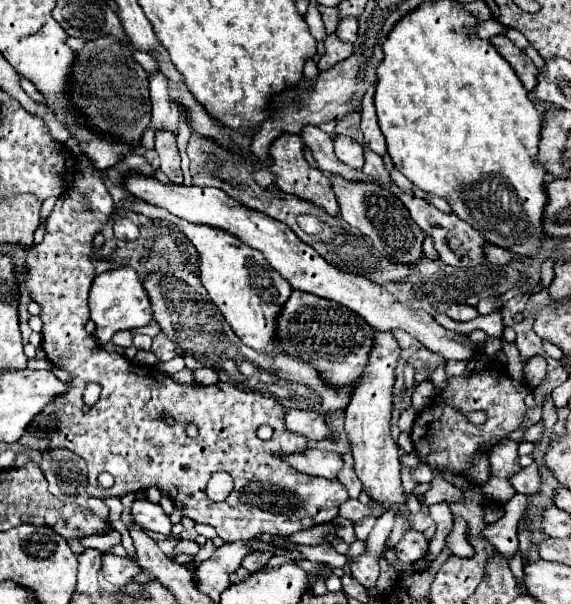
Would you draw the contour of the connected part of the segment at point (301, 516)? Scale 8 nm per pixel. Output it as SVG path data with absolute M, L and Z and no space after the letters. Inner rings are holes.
M85 154L77 156L75 186L73 186L67 194L63 194L63 196L57 200L57 204L55 204L55 208L53 208L51 216L47 218L47 232L45 232L43 242L41 242L39 246L33 246L33 248L29 250L29 254L27 254L27 258L25 258L25 288L27 288L29 296L31 296L31 300L35 300L35 302L41 306L41 314L39 314L39 316L41 316L41 320L43 320L43 332L41 332L43 342L41 342L41 348L45 350L47 360L49 360L55 368L63 368L63 370L71 372L71 374L73 374L73 380L69 382L69 392L67 392L67 394L63 394L63 396L55 398L55 402L51 402L51 406L47 406L41 414L37 414L37 416L31 420L31 424L27 426L27 430L25 430L23 438L21 438L21 444L23 444L23 446L27 446L27 448L31 448L31 450L37 450L37 452L47 450L47 448L67 448L67 450L71 450L71 452L79 454L79 456L87 462L87 470L89 470L89 486L87 486L87 494L89 494L89 496L95 496L95 498L125 496L125 494L129 494L129 492L143 492L143 490L147 490L149 486L157 486L163 494L167 494L167 496L173 500L173 504L175 504L175 508L177 508L177 510L183 510L183 514L185 514L185 516L189 516L193 522L203 522L203 524L213 526L213 528L217 530L217 536L219 536L219 538L223 538L225 542L235 542L235 540L245 540L245 538L249 540L249 538L255 538L257 534L263 534L263 532L267 532L267 534L279 534L279 536L291 536L291 534L295 534L295 532L299 532L299 530L307 530L307 528L317 526L317 524L333 522L333 520L337 518L337 514L339 514L339 506L341 506L343 502L347 502L347 500L349 500L347 488L345 488L339 480L335 480L335 482L327 482L327 478L319 480L319 478L315 478L315 476L301 474L301 472L293 470L293 468L291 468L287 462L283 462L281 458L273 456L273 452L279 452L279 450L283 450L283 452L289 452L289 454L291 454L291 452L301 452L303 448L307 448L307 438L303 438L303 436L299 436L299 434L291 434L291 432L287 430L287 426L285 426L285 422L283 422L285 408L283 408L279 402L275 402L273 398L265 398L263 394L237 390L235 386L227 386L227 384L223 384L223 382L217 382L217 384L213 384L213 386L179 384L179 382L171 380L167 374L159 372L157 368L153 370L151 366L139 366L139 370L137 370L137 368L133 366L133 362L129 362L125 356L105 352L105 350L95 342L95 338L93 338L93 336L89 336L89 334L85 332L85 322L89 320L87 292L89 292L91 282L93 282L93 278L95 278L95 266L93 266L93 262L91 262L91 254L93 254L93 250L91 250L91 248L93 248L93 238L95 238L95 234L99 234L99 232L105 228L105 224L109 222L109 218L111 218L111 214L113 214L113 212L115 212L115 206L113 206L111 194L107 192L107 188L105 188L103 180L101 180L101 174L99 174L99 172L93 172L93 170L89 168L89 158L87 158ZM83 204L91 204L91 208L93 208L93 210L85 210L85 208L83 208ZM87 382L99 382L99 384L101 384L101 388L103 388L103 392L101 392L99 402L97 402L93 408L89 408L89 410L85 412L85 410L83 410L83 406L85 406L85 402L83 402L83 390L85 390ZM163 412L169 412L169 414L175 418L175 424L173 424L173 426L169 426L169 424L161 418L161 414L163 414ZM189 422L195 422L195 424L197 424L197 428L199 428L197 438L189 438L189 436L185 436L185 426L187 426ZM259 424L269 424L269 426L273 428L273 436L271 436L269 440L259 440L259 438L257 438L255 430L257 430L257 426L259 426ZM101 472L109 472L109 474L115 478L115 484L113 484L113 488L109 488L109 492L105 492L105 490L99 490L99 488L97 488L97 478L99 478L99 474L101 474ZM213 472L227 472L227 474L231 474L231 478L233 478L233 482L235 482L235 486L233 486L231 494L229 494L229 496L227 496L227 500L223 500L223 502L211 502L211 500L207 498L207 494L205 494L205 486L207 486L209 478L213 476Z

